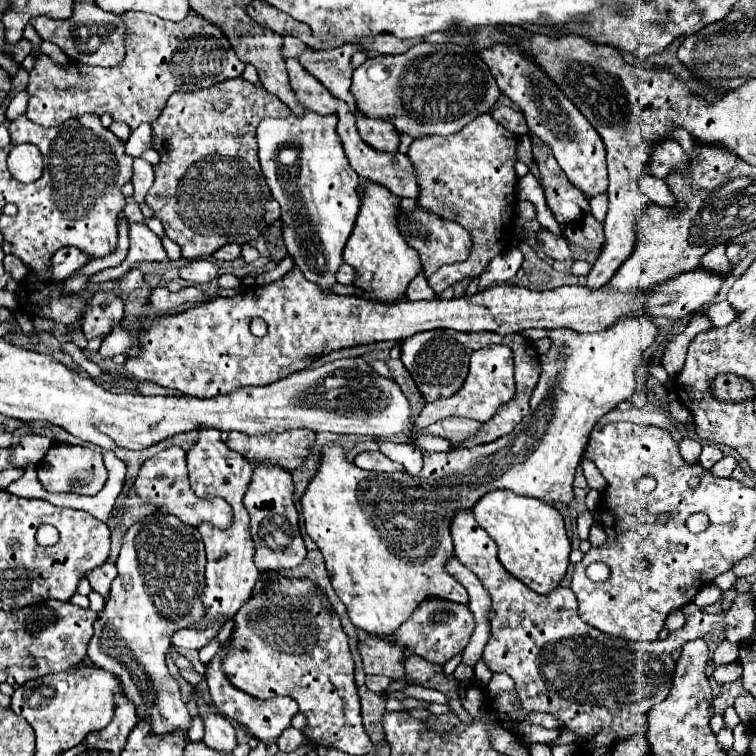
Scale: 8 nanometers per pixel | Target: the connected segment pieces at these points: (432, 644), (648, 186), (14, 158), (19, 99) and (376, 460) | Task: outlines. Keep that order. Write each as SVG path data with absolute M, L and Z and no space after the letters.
M425 600L413 616L399 628L399 632L393 636L395 642L405 644L411 652L425 658L431 664L445 664L453 656L461 654L469 642L469 636L473 634L475 620L469 612L469 606L453 604L447 600Z
M643 174L641 176L641 180L639 180L639 184L641 184L641 192L653 202L653 204L659 204L659 206L673 206L673 194L669 194L671 190L667 188L667 182L665 180L657 180L655 176L651 176L651 174Z
M19 144L9 152L9 172L13 178L19 182L35 182L43 174L43 162L41 162L41 152L33 144Z
M19 92L11 102L9 102L9 108L7 108L7 120L15 120L17 116L25 114L25 108L27 108L27 92Z
M361 452L355 456L355 464L361 470L379 470L379 472L397 472L403 470L401 464L389 460L385 454L377 452Z

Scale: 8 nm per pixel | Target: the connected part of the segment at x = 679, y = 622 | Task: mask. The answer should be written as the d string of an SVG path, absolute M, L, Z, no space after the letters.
M677 610L669 614L665 621L665 628L671 633L681 629L685 624L685 616L681 610Z

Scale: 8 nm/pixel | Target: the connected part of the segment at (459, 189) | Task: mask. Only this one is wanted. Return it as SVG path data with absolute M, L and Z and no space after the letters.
M481 114L465 130L451 136L425 136L415 140L409 148L409 158L417 168L417 178L421 186L419 206L461 224L471 232L473 248L465 262L443 266L427 282L435 294L453 286L463 278L477 278L483 274L487 264L509 248L511 224L515 208L515 148L517 138L503 128L493 116Z

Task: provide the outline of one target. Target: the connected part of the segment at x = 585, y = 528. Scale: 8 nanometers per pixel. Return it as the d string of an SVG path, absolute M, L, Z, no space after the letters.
M591 510L581 512L579 518L577 518L577 526L579 526L579 536L581 536L581 540L587 540L591 524L593 524L593 512L591 512Z

